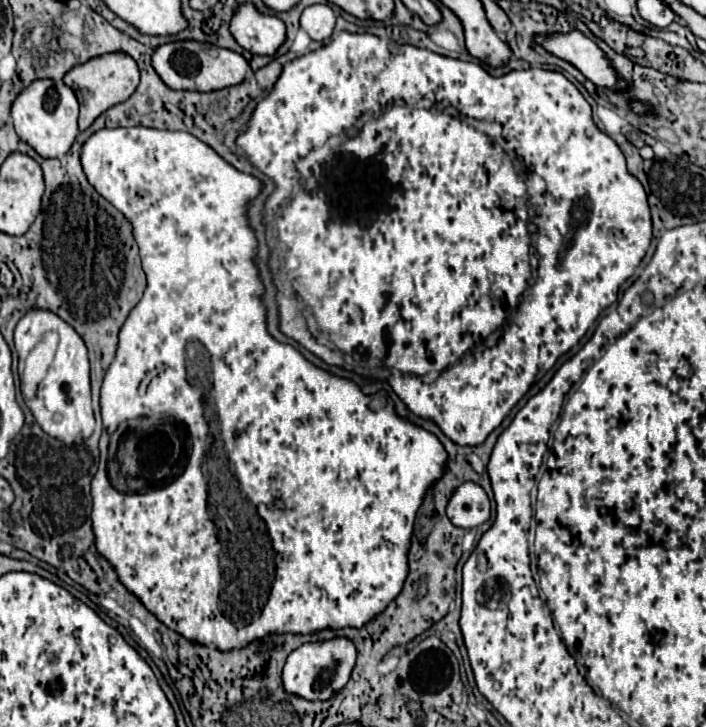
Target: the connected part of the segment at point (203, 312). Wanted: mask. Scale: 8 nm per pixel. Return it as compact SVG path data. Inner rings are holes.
M144 126L102 128L94 132L82 144L80 162L88 182L96 188L96 192L132 222L134 236L140 246L142 268L148 276L144 298L136 304L136 308L130 312L128 320L120 330L116 360L106 372L100 394L104 431L100 438L100 466L92 480L92 526L96 534L98 552L114 566L120 582L132 594L136 594L160 622L198 644L214 642L220 650L234 650L252 642L254 638L262 638L272 632L310 634L322 628L364 626L374 614L382 612L404 586L408 574L406 554L410 546L416 510L422 504L426 488L444 472L444 446L434 434L396 416L392 408L370 410L372 398L364 396L354 382L336 378L324 370L314 368L296 348L276 342L266 332L264 304L260 300L262 284L258 280L258 270L252 262L256 252L256 238L254 232L248 228L246 220L246 202L260 192L260 180L242 174L230 164L226 164L210 146L206 146L188 132L170 132ZM200 410L216 410L216 428L208 428L208 422L204 420ZM140 414L176 414L176 418L180 418L180 422L186 422L188 426L192 452L188 458L188 466L170 468L170 482L178 478L176 484L156 486L148 492L120 494L118 490L112 490L112 484L108 482L108 474L104 470L104 454L108 452L108 438L112 436L112 430L116 430L116 426L124 420L140 418Z

